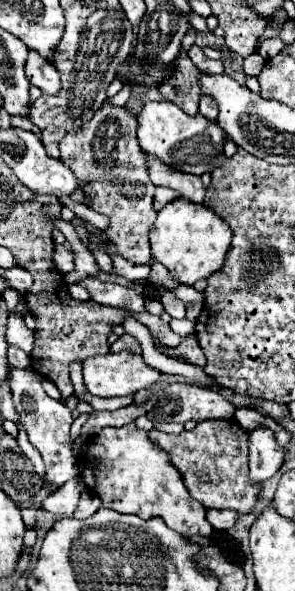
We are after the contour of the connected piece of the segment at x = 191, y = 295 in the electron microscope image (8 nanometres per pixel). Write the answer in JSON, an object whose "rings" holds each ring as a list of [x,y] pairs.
{"rings":[[[179,285],[179,287],[175,287],[175,289],[173,289],[173,295],[175,295],[179,301],[183,301],[183,303],[189,303],[189,301],[199,301],[199,299],[203,299],[203,293],[195,291],[193,287],[185,287],[185,285]]]}

